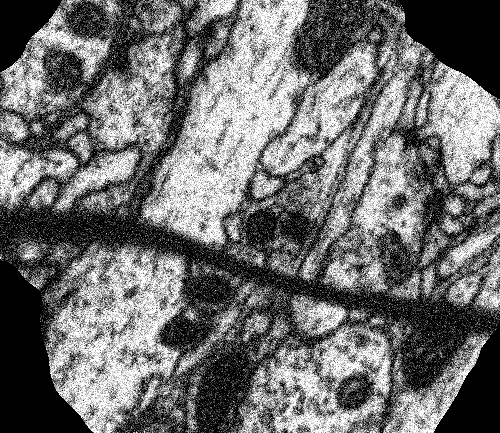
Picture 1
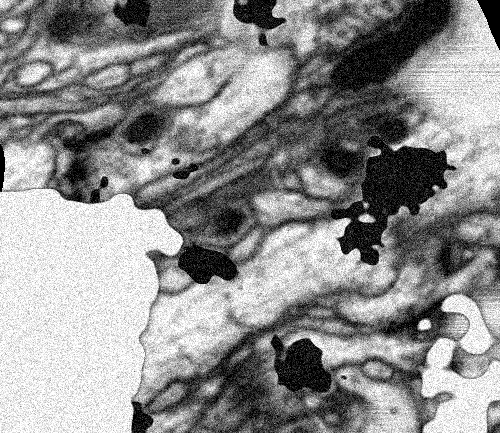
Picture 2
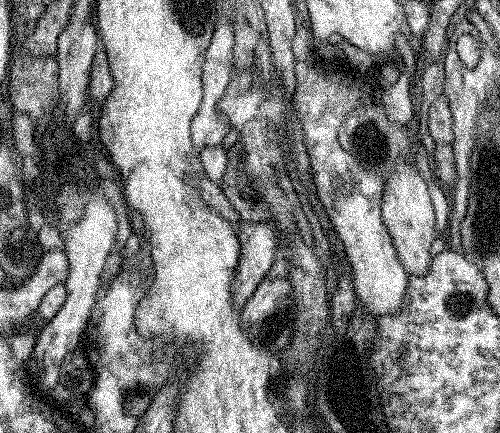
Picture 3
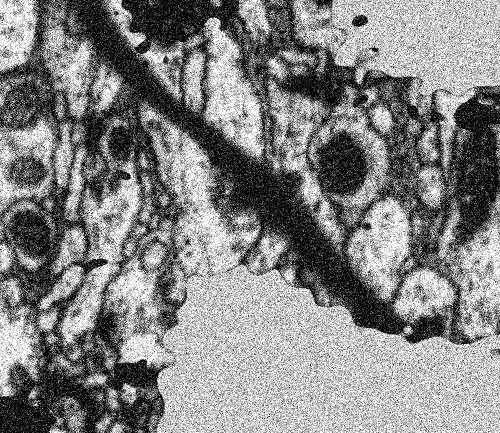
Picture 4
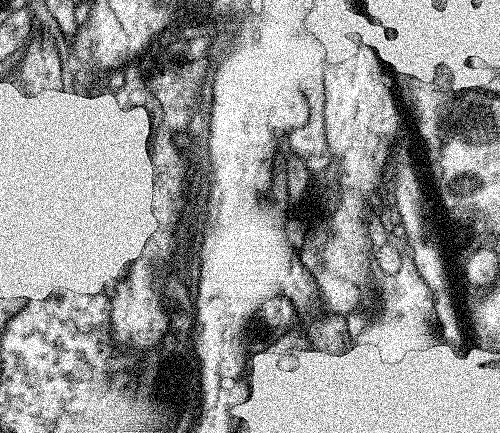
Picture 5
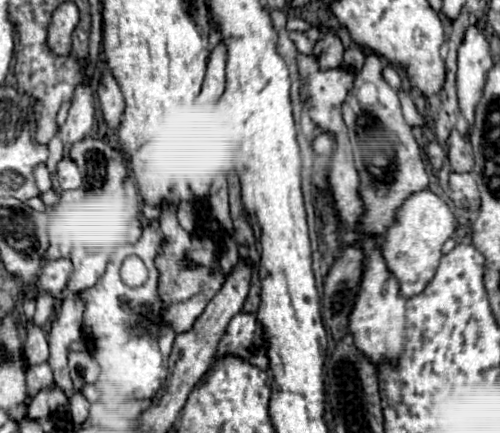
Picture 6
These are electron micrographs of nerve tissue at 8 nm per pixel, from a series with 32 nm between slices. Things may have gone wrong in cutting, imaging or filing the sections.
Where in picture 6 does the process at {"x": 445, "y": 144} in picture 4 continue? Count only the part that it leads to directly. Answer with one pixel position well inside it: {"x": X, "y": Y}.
{"x": 475, "y": 55}

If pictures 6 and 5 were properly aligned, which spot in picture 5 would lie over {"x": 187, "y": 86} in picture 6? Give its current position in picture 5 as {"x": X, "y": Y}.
{"x": 339, "y": 75}

